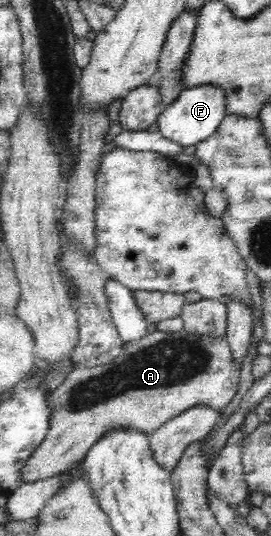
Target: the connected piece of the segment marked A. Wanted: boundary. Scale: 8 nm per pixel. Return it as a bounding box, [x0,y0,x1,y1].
[20,329,241,484]

